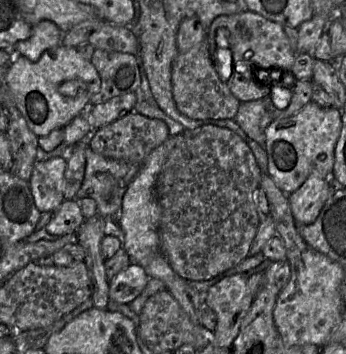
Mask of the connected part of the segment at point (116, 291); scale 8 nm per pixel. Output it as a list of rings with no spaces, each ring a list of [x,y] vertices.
[[[131,262],[109,281],[109,299],[120,304],[129,304],[141,294],[148,280],[145,269]]]

